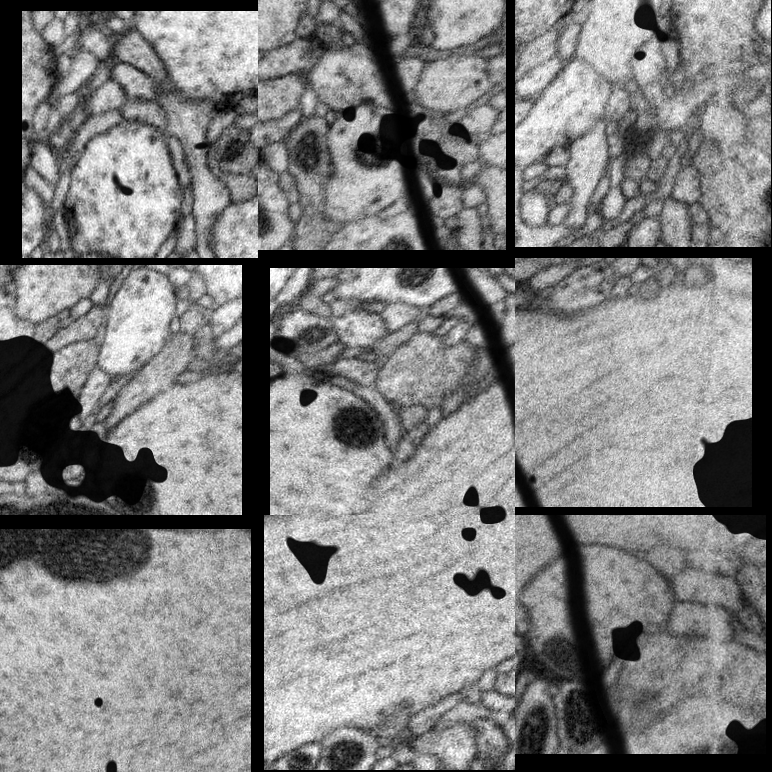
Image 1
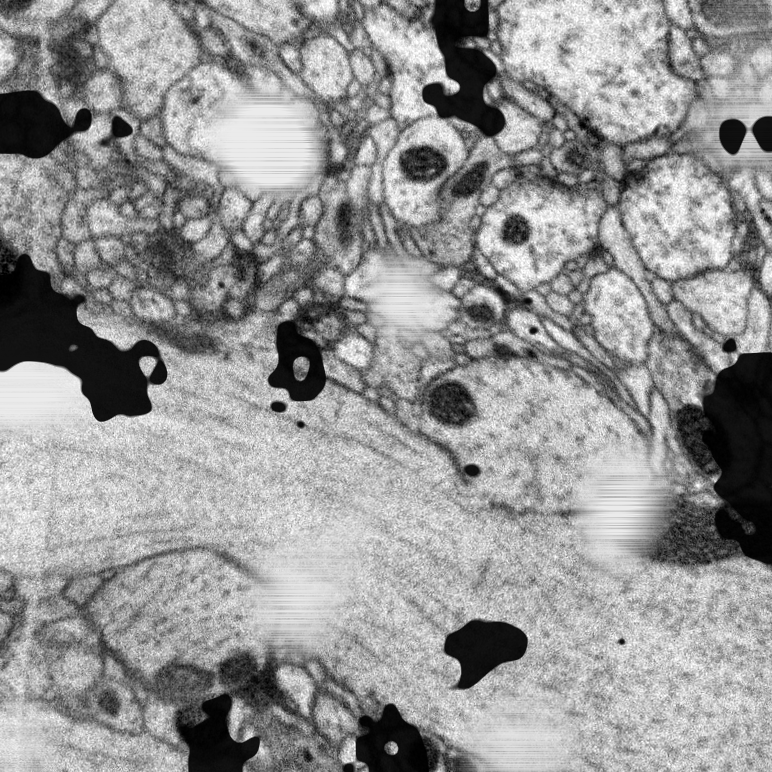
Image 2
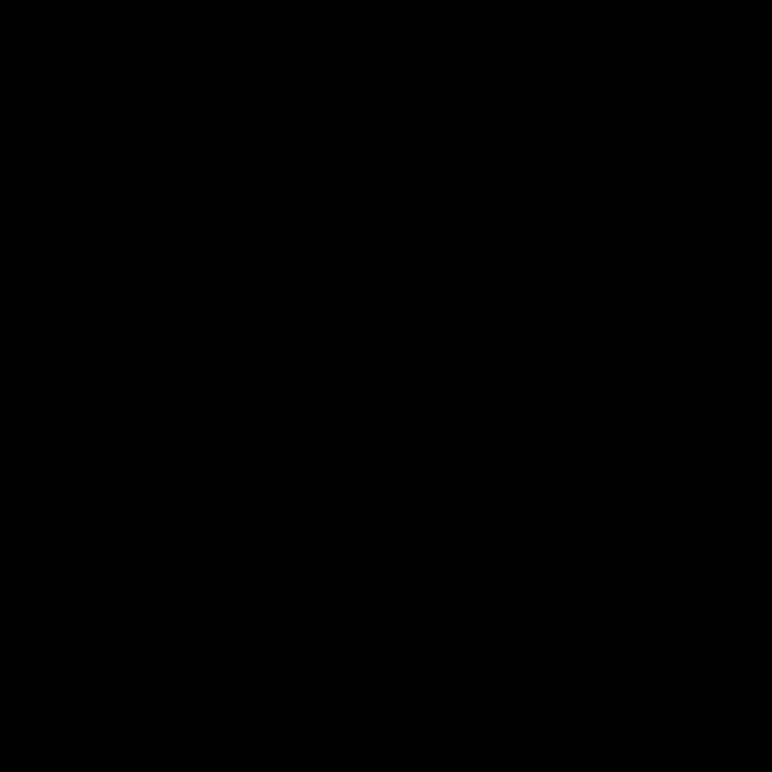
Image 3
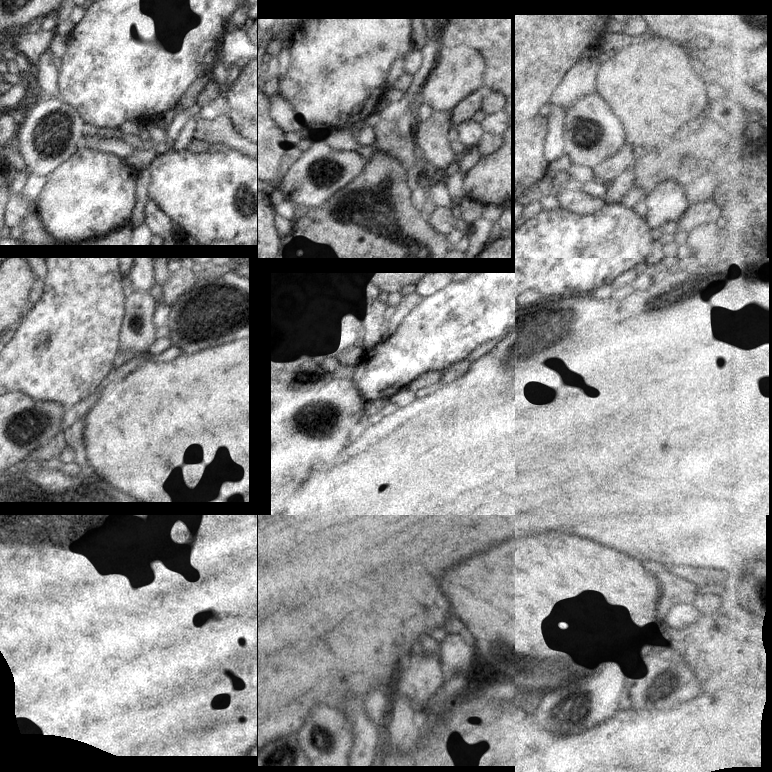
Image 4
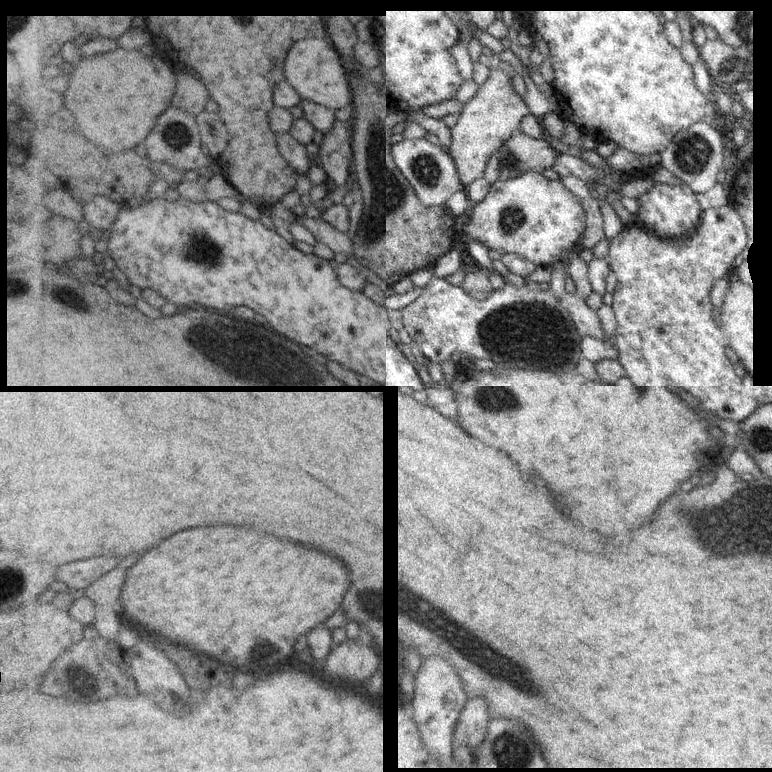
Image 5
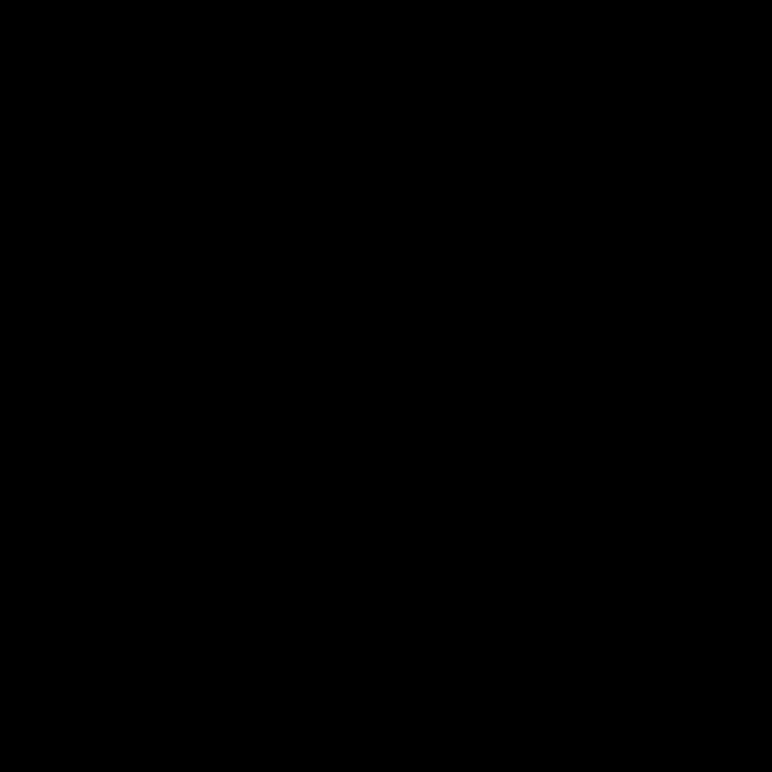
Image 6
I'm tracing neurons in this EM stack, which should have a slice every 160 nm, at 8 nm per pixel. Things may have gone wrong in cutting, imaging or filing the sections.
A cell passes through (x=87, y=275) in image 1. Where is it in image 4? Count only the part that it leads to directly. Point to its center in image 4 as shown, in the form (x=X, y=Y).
(x=1, y=298)

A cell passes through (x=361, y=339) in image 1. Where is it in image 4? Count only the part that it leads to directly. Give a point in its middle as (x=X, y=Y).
(x=212, y=311)

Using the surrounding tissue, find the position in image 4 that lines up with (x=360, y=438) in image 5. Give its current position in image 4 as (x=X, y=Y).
(x=421, y=447)

